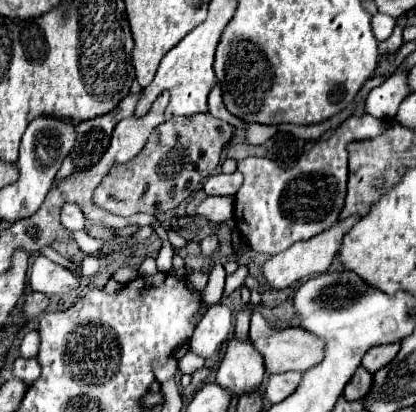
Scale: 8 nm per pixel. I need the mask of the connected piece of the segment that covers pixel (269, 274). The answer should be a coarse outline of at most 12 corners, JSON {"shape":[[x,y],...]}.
{"shape":[[361,217],[343,219],[293,243],[263,265],[267,283],[285,289],[325,273],[343,235]]}

